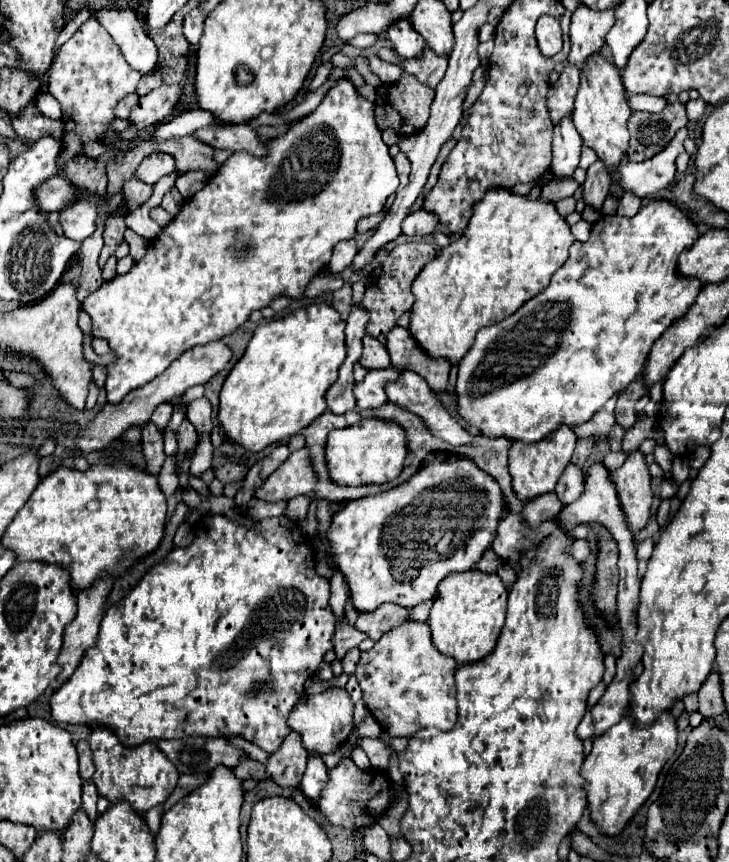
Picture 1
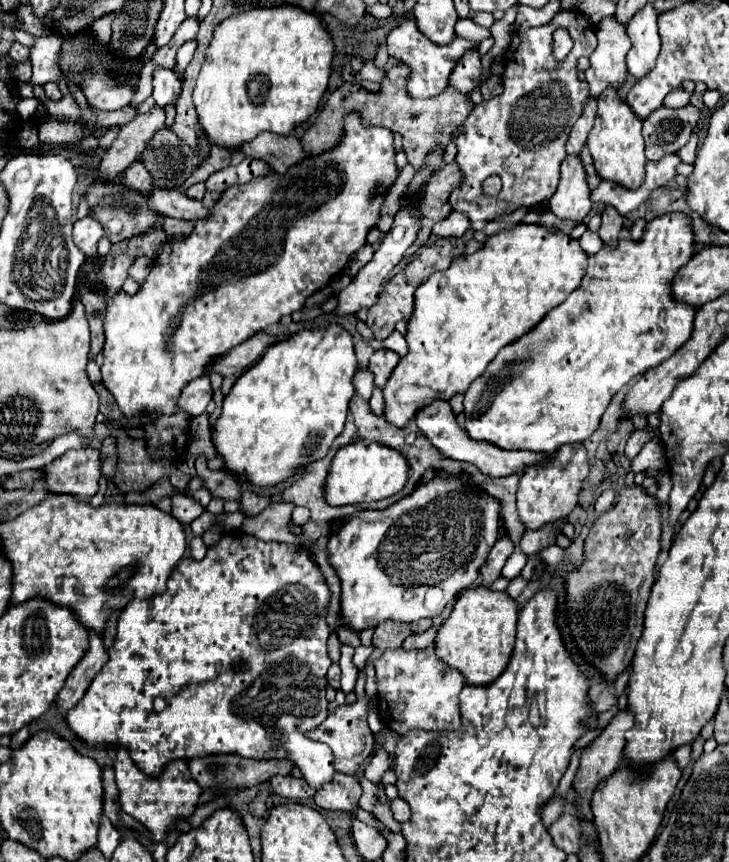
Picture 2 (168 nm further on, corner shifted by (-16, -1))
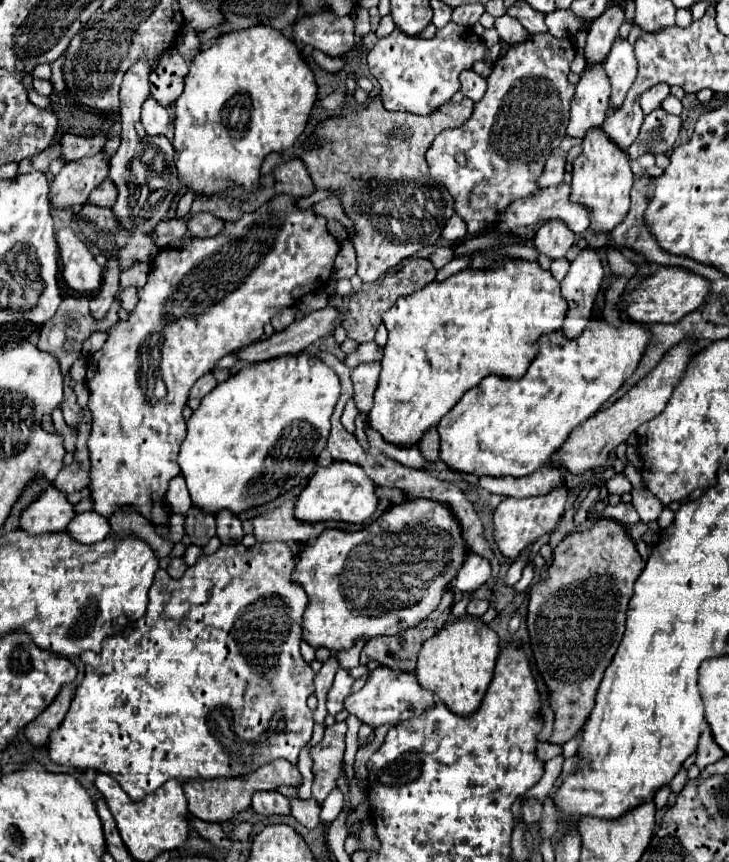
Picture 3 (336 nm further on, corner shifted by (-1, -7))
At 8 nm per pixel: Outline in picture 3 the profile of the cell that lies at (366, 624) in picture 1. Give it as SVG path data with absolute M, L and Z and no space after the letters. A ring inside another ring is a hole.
M425 619L413 631L405 631L401 635L395 635L393 639L369 639L361 653L361 665L377 661L393 671L415 671L421 645L435 633L437 623L433 619Z

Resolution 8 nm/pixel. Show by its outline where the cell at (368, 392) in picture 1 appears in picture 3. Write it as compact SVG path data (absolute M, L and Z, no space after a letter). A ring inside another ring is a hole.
M513 261L513 263L507 263L505 267L499 267L497 271L469 271L469 269L465 269L457 275L451 275L443 283L433 281L433 283L429 283L429 287L423 287L421 291L415 291L409 297L397 299L395 305L389 311L385 311L385 315L383 315L383 325L389 331L389 339L387 339L387 345L383 347L385 355L381 359L383 369L381 369L379 385L377 385L377 391L375 391L375 405L367 415L369 427L379 431L387 443L393 443L397 447L417 445L421 441L421 437L425 435L425 431L435 427L441 421L441 417L445 413L449 413L449 409L453 409L455 403L461 401L465 391L477 387L481 383L481 379L485 379L489 375L499 375L499 377L513 379L513 381L521 379L527 373L531 361L537 355L537 341L541 339L541 335L559 331L561 329L561 319L565 319L565 299L561 299L559 283L553 279L553 275L549 271L543 271L537 263L531 263L531 261Z

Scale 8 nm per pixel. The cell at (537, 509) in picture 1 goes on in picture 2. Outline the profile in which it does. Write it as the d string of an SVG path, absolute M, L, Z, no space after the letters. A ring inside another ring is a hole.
M562 517L562 519L556 519L552 523L542 525L540 529L526 529L526 533L524 533L522 541L520 541L520 549L524 553L528 553L528 555L540 553L542 549L556 543L556 537L562 533L566 523L568 523L568 517Z

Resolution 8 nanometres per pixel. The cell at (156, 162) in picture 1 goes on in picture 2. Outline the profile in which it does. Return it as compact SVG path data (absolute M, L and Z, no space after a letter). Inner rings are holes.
M136 161L136 163L132 163L132 165L126 169L124 179L122 179L120 183L128 185L128 187L134 189L134 191L148 193L148 191L152 189L152 175L150 175L150 171L148 171L140 161Z

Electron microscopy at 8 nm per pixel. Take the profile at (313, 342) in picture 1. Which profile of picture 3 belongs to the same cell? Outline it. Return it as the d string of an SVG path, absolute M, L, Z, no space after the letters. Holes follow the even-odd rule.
M309 353L253 363L219 383L201 399L201 405L185 421L187 435L177 457L193 507L199 507L209 515L217 515L221 509L239 515L297 487L315 471L315 459L325 449L329 437L329 417L339 399L339 391L341 387L337 375Z

